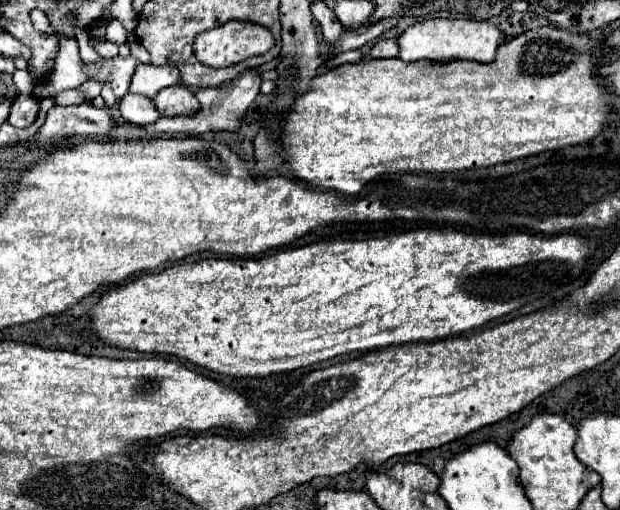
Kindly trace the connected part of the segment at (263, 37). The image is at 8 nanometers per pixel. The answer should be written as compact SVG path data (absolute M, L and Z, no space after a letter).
M231 21L231 23L225 23L223 27L199 33L193 43L197 61L207 67L215 67L215 69L233 67L233 65L245 61L247 57L267 53L271 47L273 47L273 35L265 27L259 27L253 23L239 23L239 21Z

